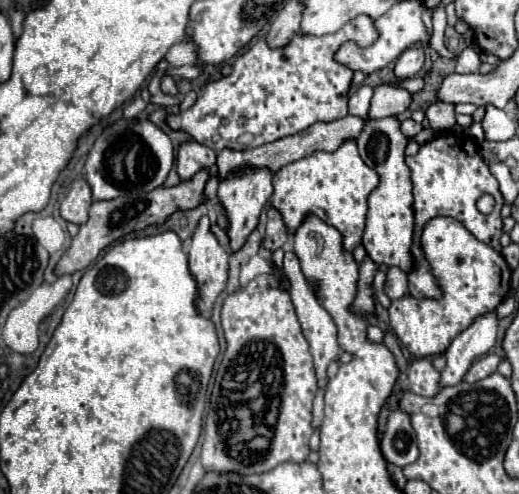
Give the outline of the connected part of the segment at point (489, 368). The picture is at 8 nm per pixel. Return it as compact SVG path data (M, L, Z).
M485 355L485 357L477 359L477 361L471 365L471 369L467 371L467 375L465 375L465 381L467 381L467 383L481 381L483 377L491 375L491 373L497 369L499 361L501 361L501 357L499 357L499 355Z

